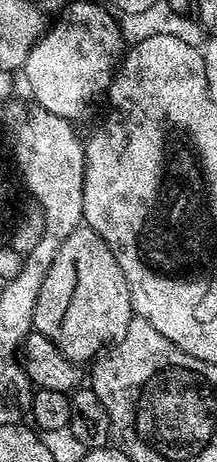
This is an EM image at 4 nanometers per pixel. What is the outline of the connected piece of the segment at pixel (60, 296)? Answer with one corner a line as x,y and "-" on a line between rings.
88,226
77,228
66,238
63,246
59,246
59,254
55,254
55,262
51,262
47,278
43,278
43,286
35,302
34,329
42,332
59,351
67,354
67,358
84,365
85,360
92,361
114,342
121,340
123,334
127,334
127,326
133,321
134,315
127,278
123,278
123,270
119,270
115,254
111,254
107,242
103,242
103,238
94,228

